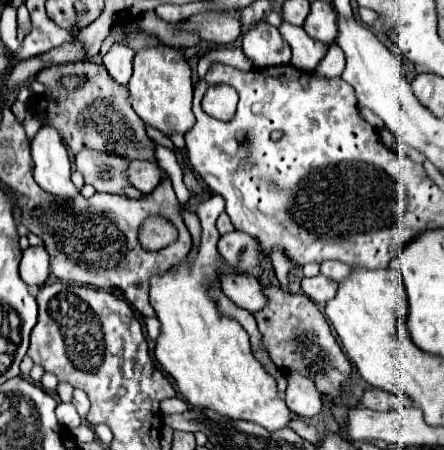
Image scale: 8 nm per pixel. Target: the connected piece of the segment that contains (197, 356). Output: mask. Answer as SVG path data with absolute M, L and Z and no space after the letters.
M212 194L196 208L202 222L202 236L194 266L188 268L182 262L178 264L176 274L166 272L164 276L150 278L150 302L162 324L154 354L160 366L174 378L180 396L188 404L214 410L230 420L248 420L274 432L286 428L292 420L290 410L286 410L286 404L278 394L276 380L252 356L246 330L234 322L234 318L218 314L214 300L202 286L204 280L218 278L222 270L220 254L216 250L220 234L214 222L224 210L224 204L222 196Z

